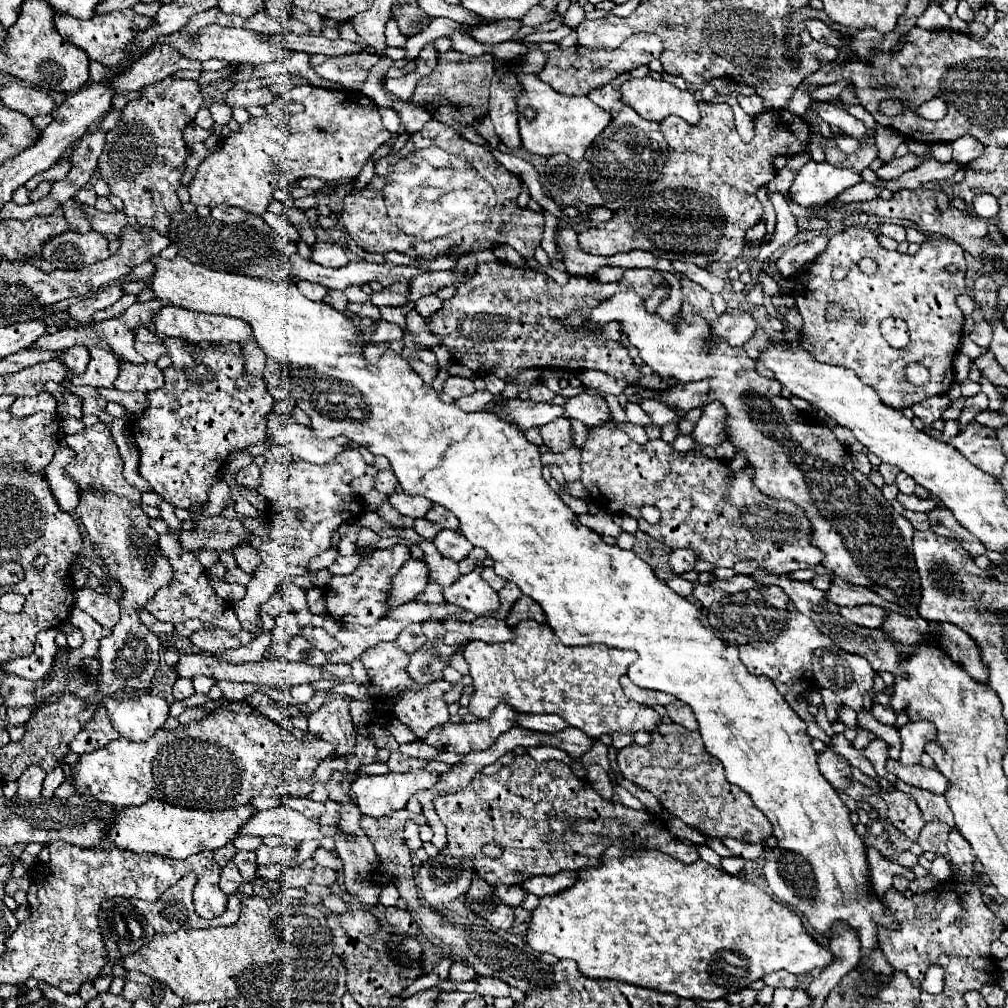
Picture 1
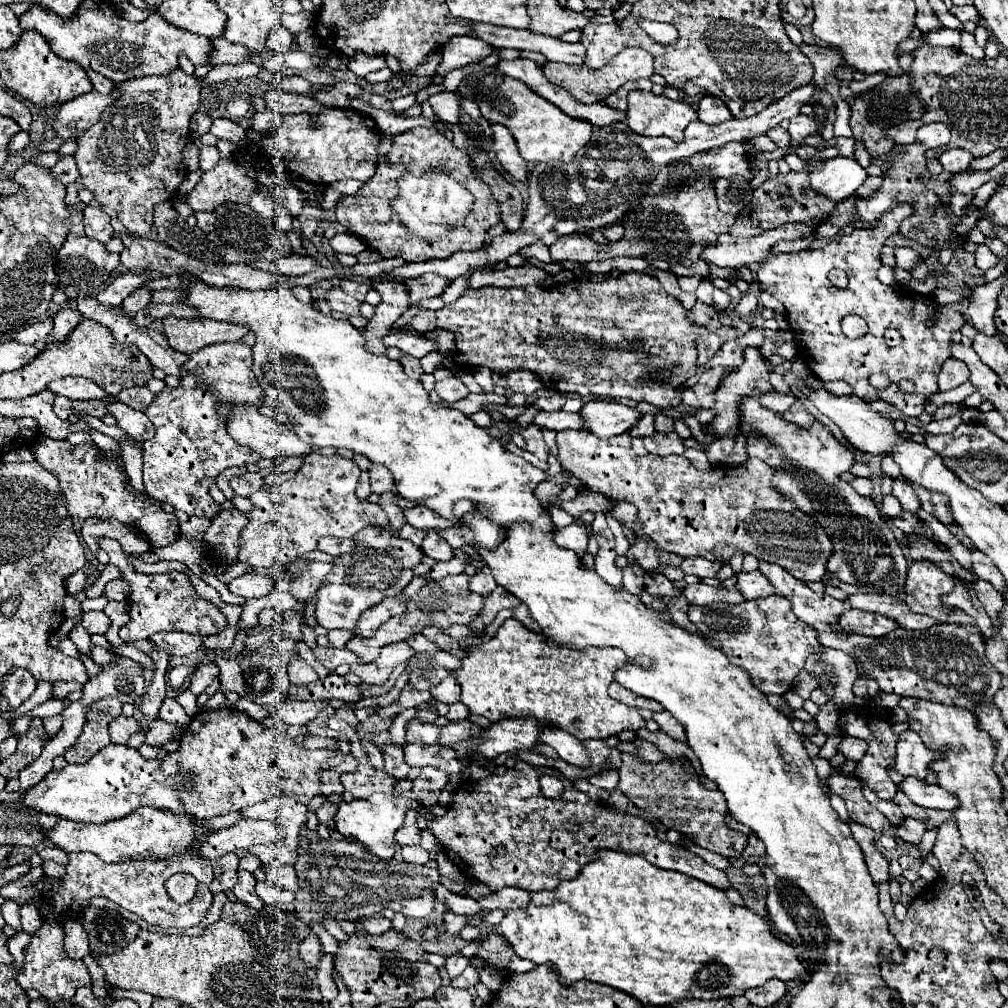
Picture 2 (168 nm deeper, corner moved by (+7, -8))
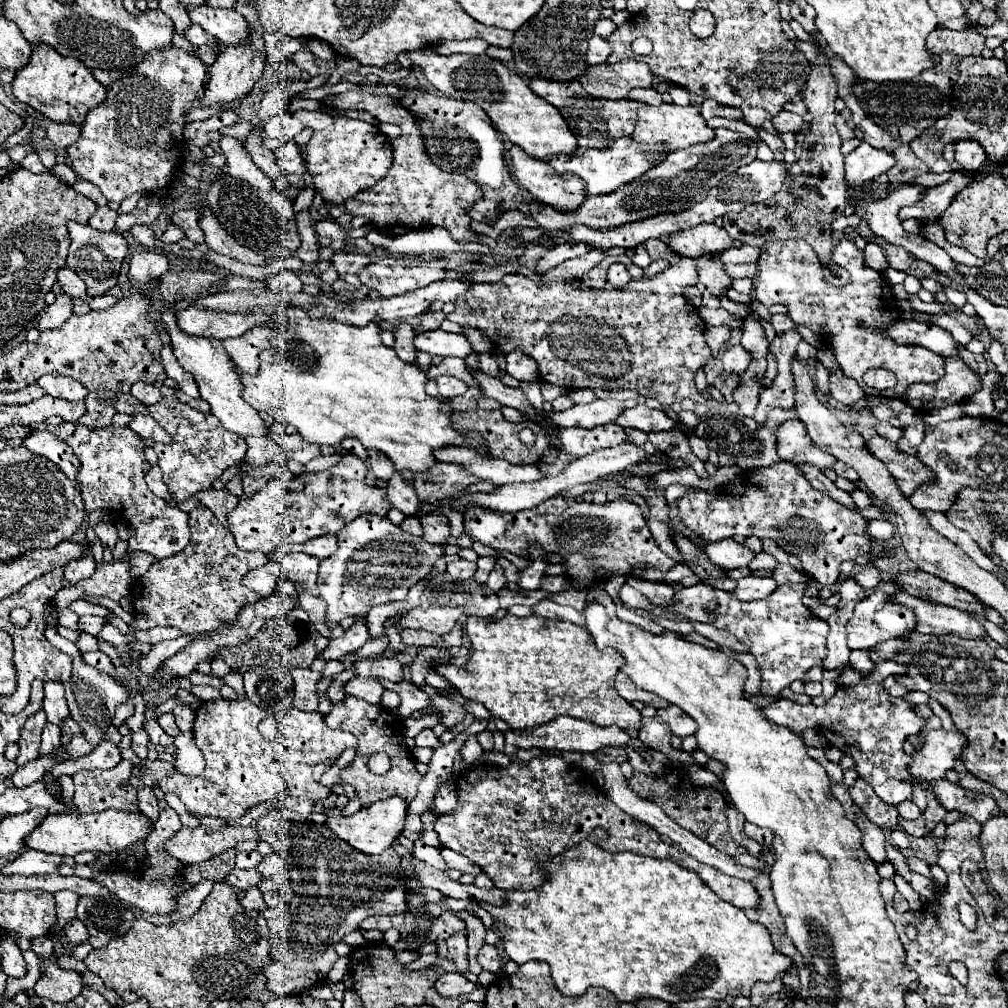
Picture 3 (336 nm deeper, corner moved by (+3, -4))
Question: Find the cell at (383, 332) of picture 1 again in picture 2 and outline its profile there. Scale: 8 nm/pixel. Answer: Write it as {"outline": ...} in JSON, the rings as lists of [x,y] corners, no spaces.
{"outline":[[[394,331],[394,333],[388,333],[382,343],[386,347],[398,347],[402,353],[406,355],[412,355],[416,359],[424,357],[426,353],[434,351],[436,345],[428,339],[424,339],[422,335],[414,335],[414,333],[408,333],[408,331]]]}

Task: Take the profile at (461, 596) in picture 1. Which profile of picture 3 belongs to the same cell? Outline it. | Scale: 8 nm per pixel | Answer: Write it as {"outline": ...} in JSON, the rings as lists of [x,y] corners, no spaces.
{"outline":[[[458,559],[458,561],[448,563],[448,573],[458,579],[470,579],[474,575],[474,571],[476,571],[476,563],[470,563],[470,561]]]}

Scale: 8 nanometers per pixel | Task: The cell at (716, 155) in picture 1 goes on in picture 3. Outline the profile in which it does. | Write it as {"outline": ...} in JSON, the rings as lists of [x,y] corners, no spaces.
{"outline":[[[564,243],[564,245],[556,245],[552,247],[542,259],[538,259],[536,263],[536,273],[546,273],[548,269],[556,267],[558,263],[566,261],[566,259],[572,259],[572,257],[580,257],[580,255],[586,255],[592,247],[584,245],[584,243]]]}

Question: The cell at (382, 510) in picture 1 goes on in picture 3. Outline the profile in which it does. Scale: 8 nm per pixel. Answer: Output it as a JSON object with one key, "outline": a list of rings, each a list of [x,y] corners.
{"outline":[[[406,471],[394,473],[392,479],[388,481],[388,499],[390,503],[400,509],[404,515],[414,516],[418,509],[418,497],[414,491],[414,479],[410,479],[410,475],[406,475]]]}

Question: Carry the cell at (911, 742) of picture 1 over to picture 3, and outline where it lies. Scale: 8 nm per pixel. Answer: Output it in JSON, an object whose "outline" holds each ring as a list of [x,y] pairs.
{"outline":[[[922,729],[904,743],[904,751],[914,759],[908,771],[928,781],[944,779],[946,771],[954,769],[954,763],[960,759],[964,745],[966,735],[960,731]]]}

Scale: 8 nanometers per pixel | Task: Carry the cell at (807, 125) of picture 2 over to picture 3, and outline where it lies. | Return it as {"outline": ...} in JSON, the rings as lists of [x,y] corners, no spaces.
{"outline":[[[780,111],[774,119],[772,119],[772,127],[782,135],[786,131],[794,133],[794,131],[800,131],[802,127],[802,117],[800,115],[794,115],[794,113],[788,113],[788,111]]]}

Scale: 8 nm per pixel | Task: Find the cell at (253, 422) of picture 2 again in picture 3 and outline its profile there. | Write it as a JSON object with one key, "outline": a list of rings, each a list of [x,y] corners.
{"outline":[[[174,305],[168,307],[166,311],[162,311],[162,321],[168,327],[168,333],[170,333],[170,339],[172,339],[170,345],[174,349],[174,355],[176,355],[178,363],[182,365],[184,371],[188,371],[188,373],[194,375],[202,399],[210,403],[212,415],[216,415],[220,419],[222,427],[228,429],[228,431],[232,431],[232,433],[238,433],[242,437],[246,437],[246,435],[256,435],[256,437],[258,435],[264,435],[266,433],[266,427],[264,427],[258,411],[252,409],[242,399],[242,383],[240,383],[240,377],[234,373],[234,363],[228,357],[228,353],[224,351],[222,341],[220,339],[210,339],[210,337],[186,335],[178,327],[178,323],[176,323]]]}

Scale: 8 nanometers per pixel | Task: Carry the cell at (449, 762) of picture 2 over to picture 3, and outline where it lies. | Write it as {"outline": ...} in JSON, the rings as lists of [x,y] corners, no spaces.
{"outline":[[[422,729],[418,735],[416,735],[416,745],[418,747],[432,747],[432,749],[436,749],[438,745],[440,745],[440,741],[438,741],[438,737],[432,733],[432,729]]]}

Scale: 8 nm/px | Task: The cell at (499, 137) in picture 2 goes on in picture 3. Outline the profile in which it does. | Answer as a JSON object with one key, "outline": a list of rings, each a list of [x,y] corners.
{"outline":[[[512,147],[510,149],[512,155],[512,163],[514,163],[514,175],[518,179],[518,183],[528,189],[538,201],[552,205],[554,209],[558,209],[560,213],[568,213],[568,211],[576,211],[584,201],[586,201],[586,183],[582,183],[582,179],[578,175],[566,173],[566,175],[558,175],[548,161],[538,161],[528,157],[520,147]]]}

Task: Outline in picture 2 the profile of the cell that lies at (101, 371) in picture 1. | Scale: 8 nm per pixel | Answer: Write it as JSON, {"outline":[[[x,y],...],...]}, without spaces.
{"outline":[[[84,377],[58,379],[58,381],[52,381],[48,389],[68,399],[106,399],[106,393],[102,391],[102,387],[98,387],[94,381],[84,379]]]}

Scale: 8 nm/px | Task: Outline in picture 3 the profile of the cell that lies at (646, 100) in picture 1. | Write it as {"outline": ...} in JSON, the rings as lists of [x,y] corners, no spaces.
{"outline":[[[662,103],[658,107],[642,105],[638,109],[638,123],[636,123],[636,129],[634,129],[634,141],[648,145],[648,147],[656,147],[662,153],[670,153],[670,151],[676,151],[676,149],[688,149],[696,143],[706,143],[712,137],[714,137],[714,129],[710,129],[706,125],[698,107],[694,107],[694,105],[680,107],[680,105]]]}

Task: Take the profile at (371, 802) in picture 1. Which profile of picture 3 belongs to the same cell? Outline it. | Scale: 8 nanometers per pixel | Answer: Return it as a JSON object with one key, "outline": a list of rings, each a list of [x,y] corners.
{"outline":[[[388,797],[374,803],[368,809],[360,809],[350,817],[328,817],[326,827],[356,851],[362,851],[366,855],[378,855],[394,843],[394,839],[404,829],[404,821],[406,821],[406,801],[400,797]]]}

